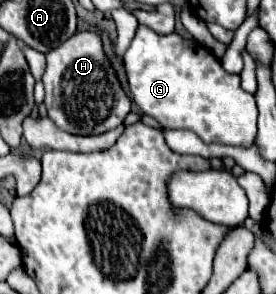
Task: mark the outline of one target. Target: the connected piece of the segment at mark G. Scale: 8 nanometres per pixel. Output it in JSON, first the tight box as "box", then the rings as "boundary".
{"box":[125,25,257,147],"boundary":[[[139,25],[129,49],[125,51],[125,69],[131,87],[133,103],[145,113],[155,117],[163,129],[189,129],[205,143],[223,143],[235,147],[251,147],[257,131],[257,105],[253,95],[241,89],[239,75],[225,73],[219,59],[201,43],[183,39],[177,33],[157,35],[145,25]]]}

